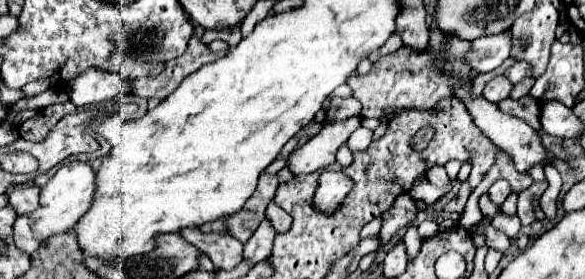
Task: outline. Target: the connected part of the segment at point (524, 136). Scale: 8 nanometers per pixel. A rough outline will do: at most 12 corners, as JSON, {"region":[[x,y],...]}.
{"region":[[459,94],[475,124],[519,172],[545,164],[537,132],[485,98]]}

